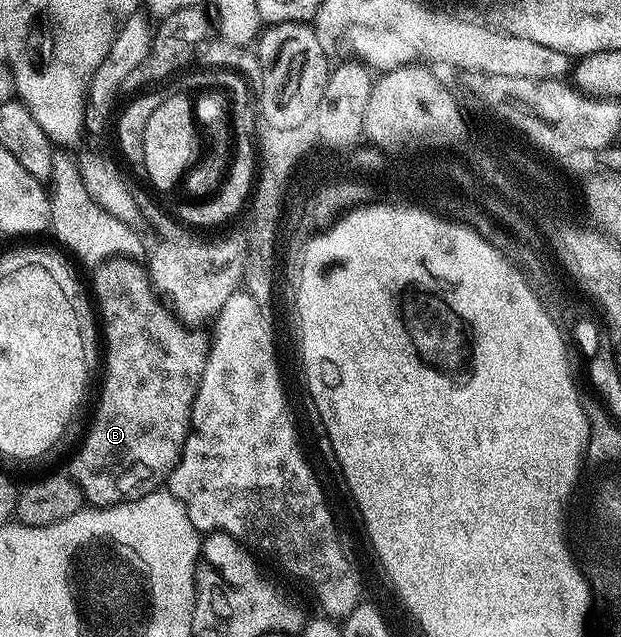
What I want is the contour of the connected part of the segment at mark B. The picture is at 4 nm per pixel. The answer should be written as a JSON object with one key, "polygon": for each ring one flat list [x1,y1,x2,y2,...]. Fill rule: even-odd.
{"polygon":[[111,260,98,267,95,274,95,298,99,301,99,314,103,317,103,338,107,341,107,371,103,374,103,391,99,394,99,407,95,410,95,419,91,422,91,427,87,430,87,435,83,438,83,443,79,446,79,454,71,458,71,477,79,486,86,505,91,508,124,505,125,500,138,500,146,498,159,485,166,483,171,477,172,470,179,463,179,457,183,455,183,445,187,439,187,431,191,429,191,405,199,391,203,369,207,363,208,339,186,328,177,320,170,309,157,297,155,290,152,289,151,279,148,278,148,271,135,260]]}

